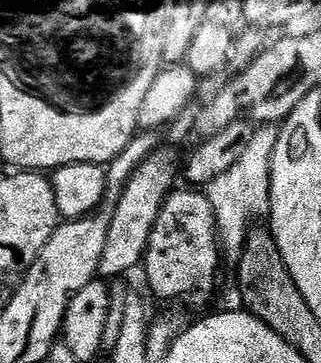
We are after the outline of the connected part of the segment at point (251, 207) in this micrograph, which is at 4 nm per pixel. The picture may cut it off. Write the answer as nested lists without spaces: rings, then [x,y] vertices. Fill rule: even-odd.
[[[272,127],[257,128],[250,147],[246,147],[242,159],[226,175],[214,179],[206,186],[210,207],[214,207],[218,240],[223,252],[233,259],[239,258],[248,242],[248,235],[254,226],[269,216],[272,211],[272,156],[280,139],[279,132]],[[256,221],[256,222],[255,222]]]

